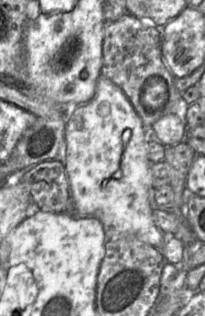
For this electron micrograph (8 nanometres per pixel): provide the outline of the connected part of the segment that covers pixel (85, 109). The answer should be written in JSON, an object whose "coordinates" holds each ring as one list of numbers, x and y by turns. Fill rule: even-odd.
{"coordinates":[[100,76,94,97,85,104,75,106,66,120,65,170,68,177,71,204,77,216,96,217,103,225,106,239,135,236,161,250,166,235,158,228,150,204,152,187,151,163,147,157,148,130,125,93,112,81]]}

